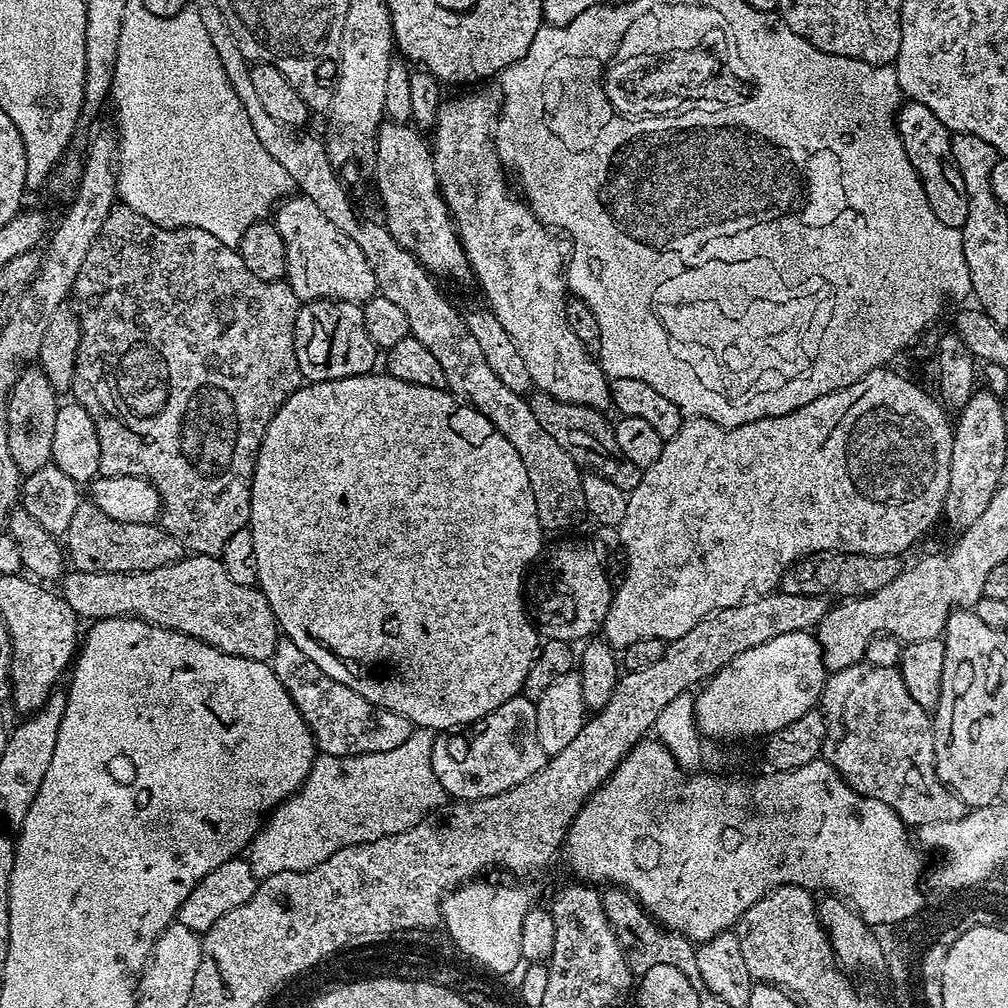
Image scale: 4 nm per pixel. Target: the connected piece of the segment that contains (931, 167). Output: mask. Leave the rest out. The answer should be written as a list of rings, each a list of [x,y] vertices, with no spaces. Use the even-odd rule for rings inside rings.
[[[913,100],[901,103],[896,113],[896,128],[900,131],[902,146],[906,146],[906,158],[910,158],[910,166],[914,166],[922,182],[926,202],[930,202],[930,210],[934,210],[934,218],[938,218],[942,226],[961,228],[966,222],[966,185],[952,157],[953,133],[942,126],[938,117],[931,110],[926,110],[922,102]]]

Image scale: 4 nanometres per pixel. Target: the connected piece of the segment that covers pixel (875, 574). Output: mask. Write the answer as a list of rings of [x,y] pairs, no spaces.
[[[813,552],[803,560],[797,560],[785,570],[780,579],[779,591],[799,596],[822,596],[833,598],[855,598],[869,596],[882,586],[890,586],[894,578],[904,571],[906,564],[900,556],[867,556],[853,552]]]

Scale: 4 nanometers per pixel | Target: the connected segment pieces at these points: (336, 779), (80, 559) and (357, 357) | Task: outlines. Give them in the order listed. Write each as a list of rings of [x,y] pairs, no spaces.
[[[413,727],[410,738],[406,738],[406,742],[398,746],[398,750],[361,756],[317,755],[304,785],[293,796],[272,809],[246,849],[248,865],[257,881],[283,872],[305,872],[326,862],[326,858],[330,858],[330,854],[338,850],[374,842],[390,834],[402,834],[432,815],[446,800],[446,793],[438,782],[432,765],[436,737],[437,733],[431,728]]]
[[[82,502],[70,518],[66,533],[66,556],[71,567],[78,571],[96,571],[102,574],[119,572],[146,572],[158,567],[170,566],[185,555],[184,545],[174,538],[174,534],[155,524],[135,524],[134,522],[114,522],[107,514],[102,514],[98,506]]]
[[[310,300],[301,303],[294,322],[294,350],[301,377],[317,384],[338,378],[366,376],[373,371],[378,349],[366,334],[364,310],[359,304],[337,300]]]

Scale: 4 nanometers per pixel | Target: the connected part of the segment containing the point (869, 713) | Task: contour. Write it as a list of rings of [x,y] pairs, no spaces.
[[[861,662],[831,673],[824,681],[824,693],[820,695],[819,711],[824,713],[826,738],[823,759],[841,775],[858,794],[866,798],[878,798],[886,802],[890,810],[902,818],[905,825],[919,826],[934,822],[954,822],[964,817],[966,806],[938,778],[932,717],[906,690],[899,667],[887,668],[884,664]]]

